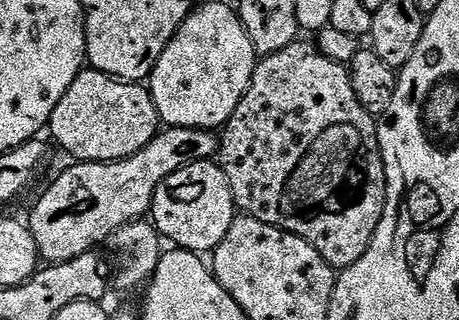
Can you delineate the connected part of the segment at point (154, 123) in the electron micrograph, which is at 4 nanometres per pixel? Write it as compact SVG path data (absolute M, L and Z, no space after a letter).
M84 70L80 72L73 86L65 90L65 98L57 102L57 110L53 110L49 133L68 152L75 156L76 161L90 162L93 164L111 164L114 160L128 160L137 154L153 137L161 131L159 111L151 97L150 87L139 82L117 80L113 76L106 76L104 72Z

